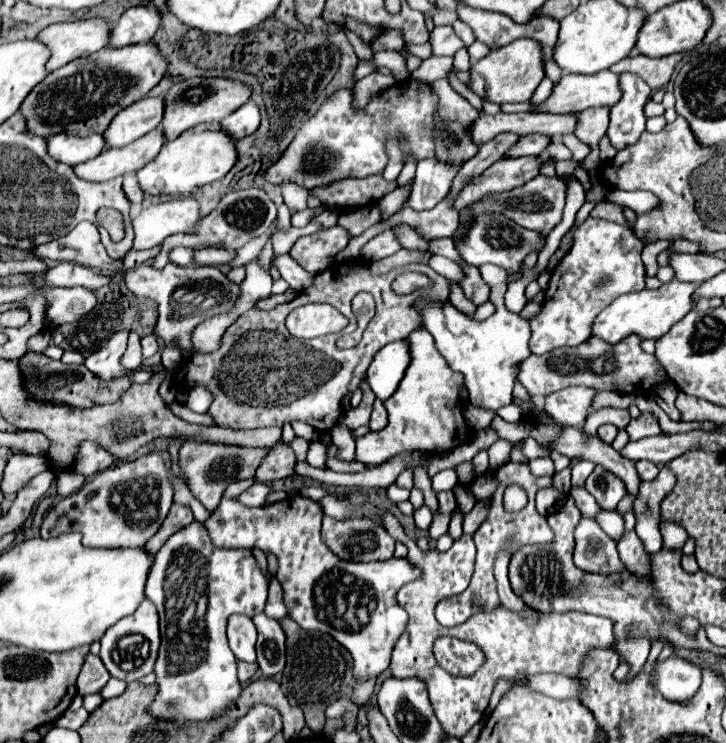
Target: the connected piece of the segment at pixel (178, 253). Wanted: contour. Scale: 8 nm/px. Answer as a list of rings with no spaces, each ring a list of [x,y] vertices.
[[[175,248],[175,250],[171,250],[169,260],[179,264],[179,266],[191,266],[191,264],[195,264],[193,248]]]

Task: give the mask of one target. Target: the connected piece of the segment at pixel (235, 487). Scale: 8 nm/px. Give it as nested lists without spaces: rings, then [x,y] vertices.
[[[250,478],[246,480],[238,480],[237,482],[231,482],[231,484],[229,484],[224,491],[223,497],[235,499],[239,494],[247,490],[247,488],[251,487],[255,481],[255,478]]]

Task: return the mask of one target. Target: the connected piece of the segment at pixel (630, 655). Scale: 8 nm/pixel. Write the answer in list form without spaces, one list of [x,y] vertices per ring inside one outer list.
[[[631,638],[631,640],[621,640],[619,644],[621,646],[615,646],[615,652],[621,654],[631,664],[631,669],[625,679],[625,681],[629,681],[637,675],[637,672],[643,668],[643,664],[647,662],[647,656],[651,650],[651,640],[649,638]]]

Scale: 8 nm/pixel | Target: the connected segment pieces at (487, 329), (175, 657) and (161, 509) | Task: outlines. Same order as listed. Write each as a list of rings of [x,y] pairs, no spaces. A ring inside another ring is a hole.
[[[489,264],[481,266],[479,271],[484,282],[491,288],[489,300],[497,309],[487,320],[479,322],[469,318],[467,314],[459,312],[449,300],[417,298],[415,308],[419,308],[423,326],[435,338],[435,346],[439,354],[447,360],[449,368],[465,376],[465,386],[471,404],[497,412],[501,406],[507,406],[513,400],[513,386],[519,374],[519,364],[531,354],[527,346],[531,330],[529,322],[521,314],[509,312],[505,308],[503,290],[507,288],[509,276],[506,270]]]
[[[191,522],[177,534],[173,534],[163,548],[155,554],[145,596],[155,602],[159,610],[159,624],[161,624],[161,648],[155,662],[155,676],[157,676],[157,696],[147,708],[147,712],[155,718],[171,720],[179,726],[187,722],[207,722],[219,718],[221,712],[229,710],[239,694],[241,684],[237,680],[237,664],[235,654],[229,650],[227,644],[227,618],[231,614],[259,614],[263,612],[267,600],[267,578],[263,578],[261,568],[251,550],[223,550],[215,548],[207,536],[207,530],[201,522]]]
[[[155,452],[133,462],[115,464],[85,482],[81,490],[59,498],[45,514],[41,538],[67,532],[83,534],[83,544],[91,548],[141,548],[163,524],[173,502],[173,488],[167,480],[163,458]]]

